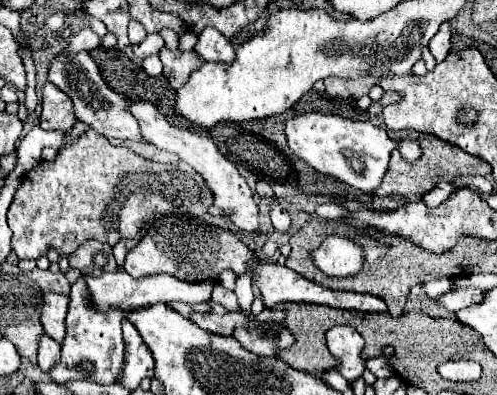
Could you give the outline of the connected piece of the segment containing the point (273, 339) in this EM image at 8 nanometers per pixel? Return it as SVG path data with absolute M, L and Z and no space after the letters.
M247 313L245 317L247 317L247 327L235 327L233 337L251 353L269 357L295 343L293 333L285 329L281 323L257 321L253 313Z

